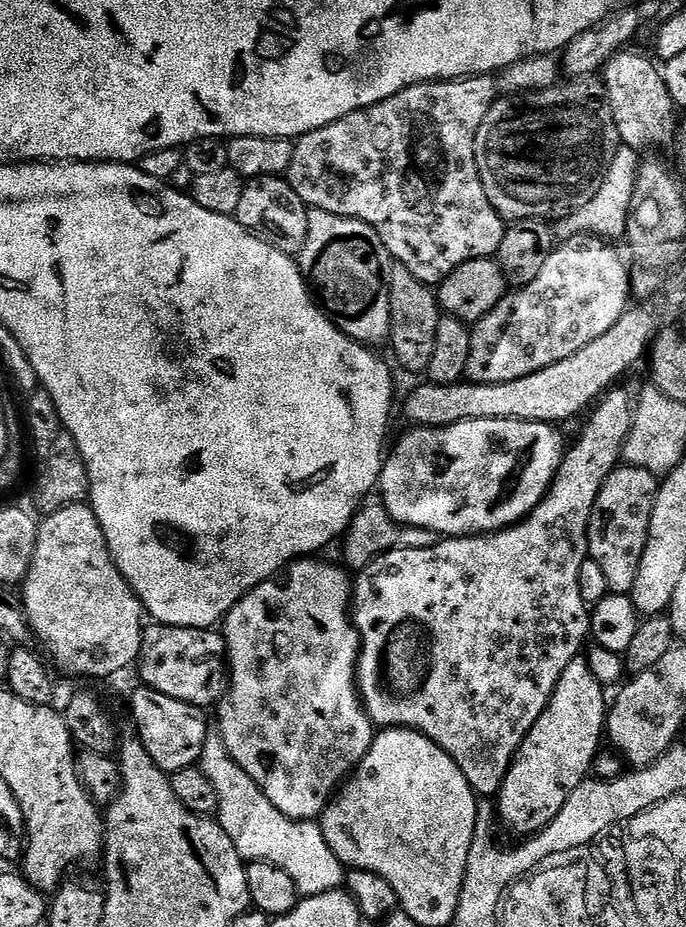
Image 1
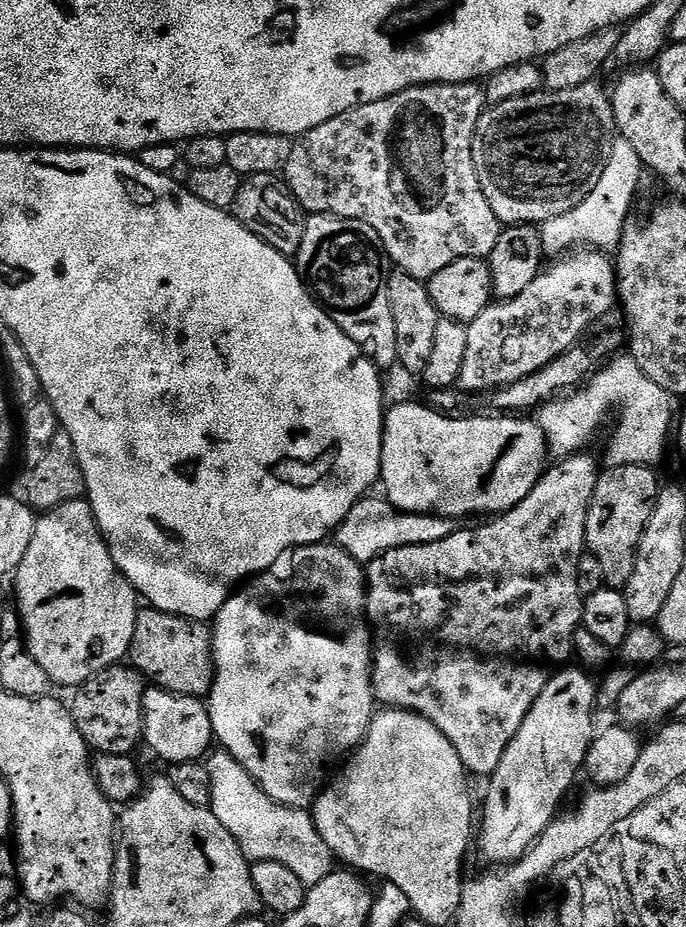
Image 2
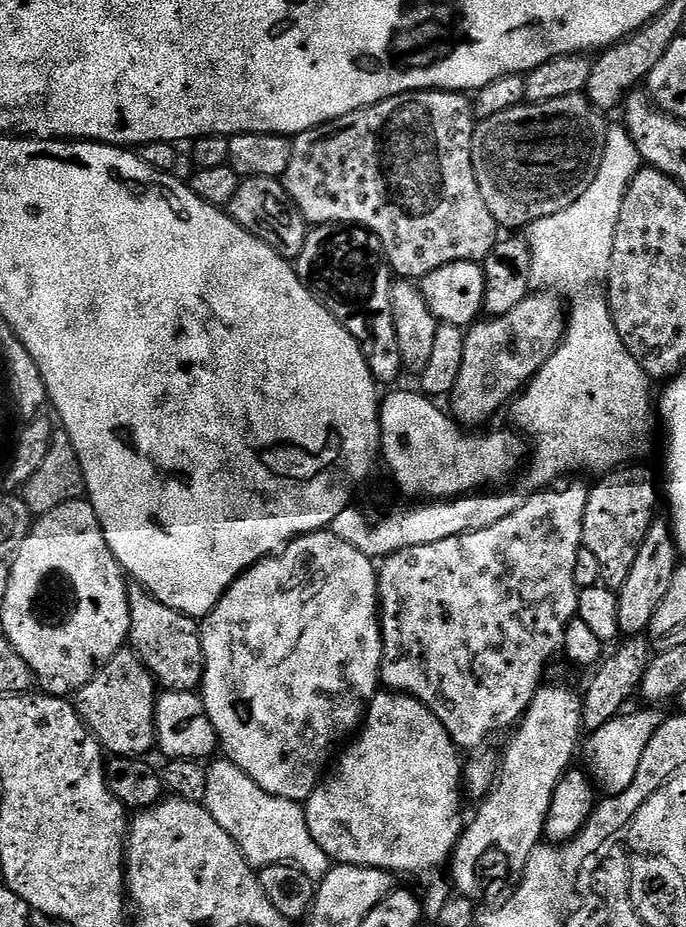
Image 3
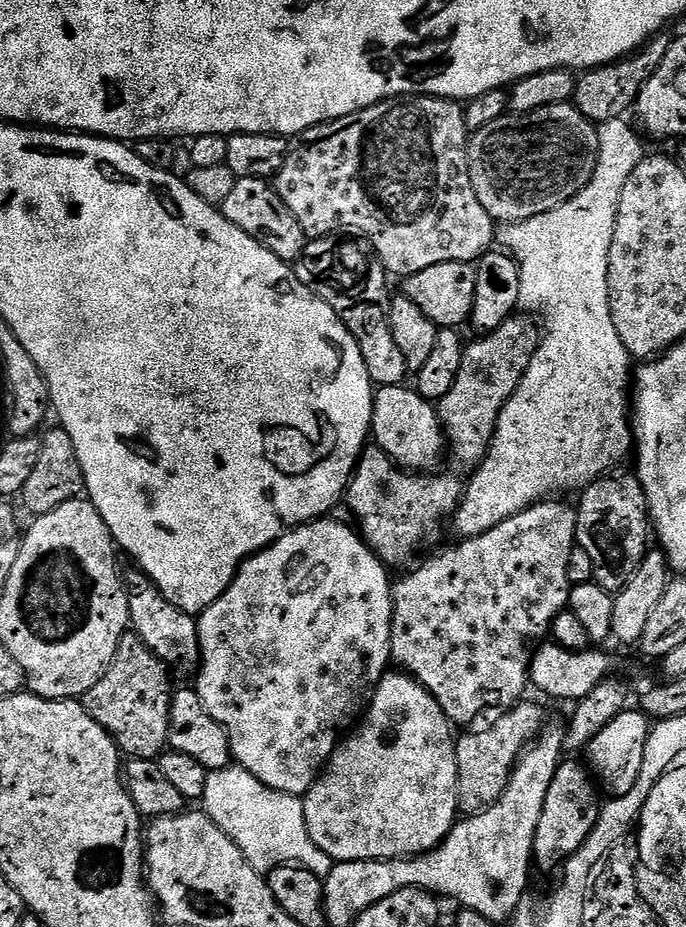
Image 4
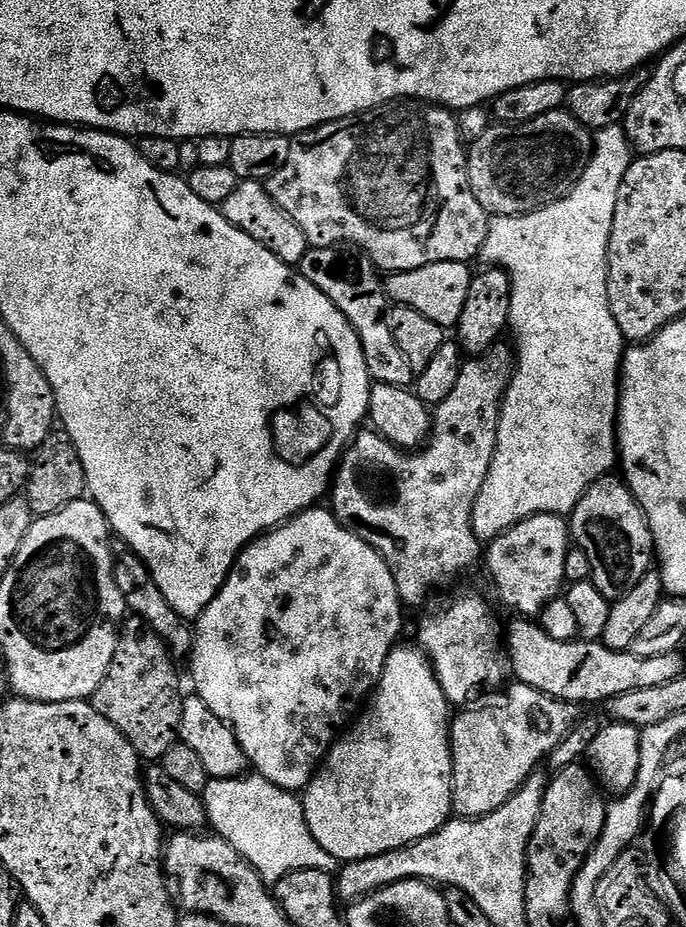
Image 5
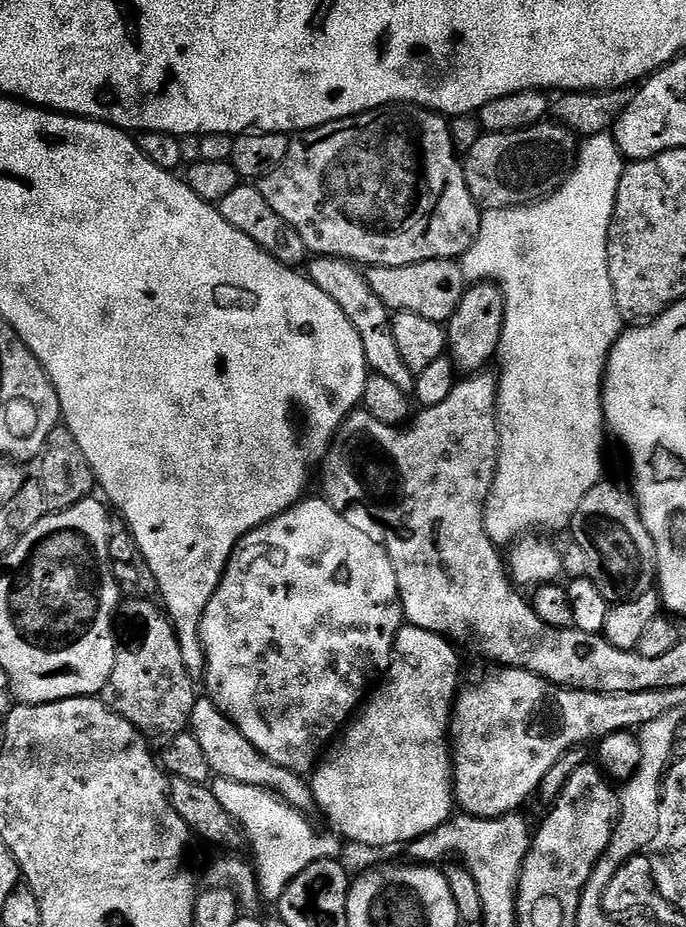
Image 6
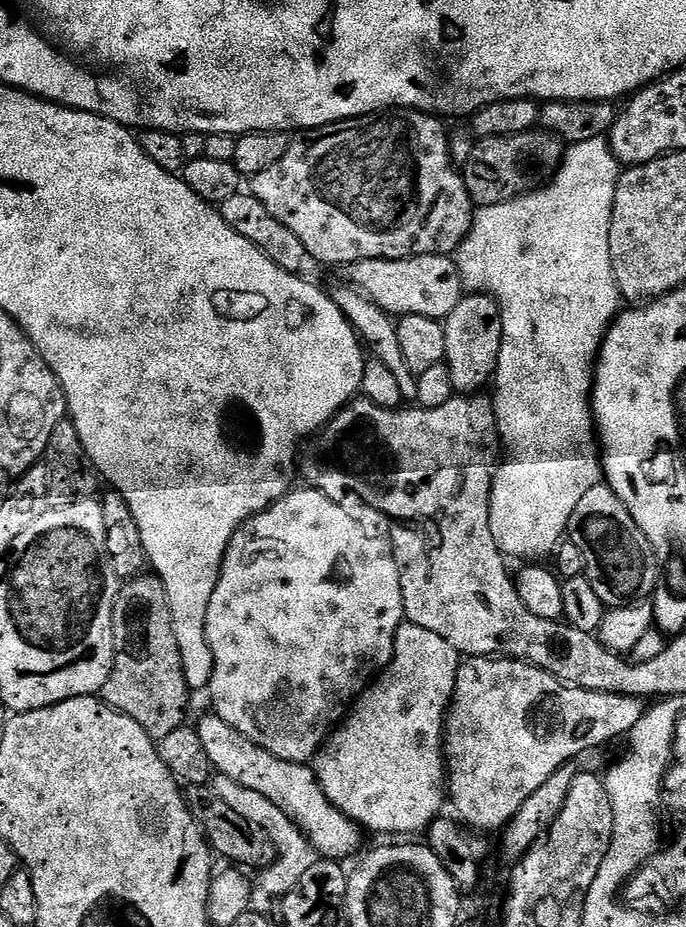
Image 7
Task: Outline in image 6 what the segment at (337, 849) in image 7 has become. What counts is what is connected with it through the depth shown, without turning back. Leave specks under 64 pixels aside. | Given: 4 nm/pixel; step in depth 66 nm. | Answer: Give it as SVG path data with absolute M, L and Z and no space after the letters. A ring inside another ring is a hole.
M207 698L197 699L190 731L198 743L202 745L202 751L206 753L206 762L210 762L213 773L221 780L233 780L242 782L246 786L258 786L266 788L269 792L276 793L281 800L285 800L292 808L308 810L313 807L312 789L309 781L303 775L286 770L270 758L266 758L250 741L234 726L229 716L223 716L214 706L214 702Z

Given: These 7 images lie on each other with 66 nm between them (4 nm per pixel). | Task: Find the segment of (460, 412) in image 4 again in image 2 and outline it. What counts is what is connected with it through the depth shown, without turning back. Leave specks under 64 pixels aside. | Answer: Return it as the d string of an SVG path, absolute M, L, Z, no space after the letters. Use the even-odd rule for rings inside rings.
M581 246L547 265L530 287L522 290L518 298L501 300L489 304L487 310L478 314L468 326L466 334L466 358L462 362L459 391L485 392L491 394L498 388L518 382L535 372L541 372L552 360L557 360L565 352L572 351L581 343L584 331L595 320L600 320L618 304L616 295L616 266L607 251Z

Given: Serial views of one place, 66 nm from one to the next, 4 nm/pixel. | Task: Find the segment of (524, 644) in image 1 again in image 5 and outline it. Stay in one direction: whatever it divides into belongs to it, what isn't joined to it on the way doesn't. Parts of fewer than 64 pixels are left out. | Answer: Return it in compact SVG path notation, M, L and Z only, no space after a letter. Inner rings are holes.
M538 514L518 522L486 548L486 564L500 600L524 618L536 618L566 588L566 554L570 524L563 516ZM456 596L437 616L426 617L420 624L418 644L428 653L449 705L467 705L468 696L479 688L496 690L509 679L510 668L502 651L502 628L496 625L491 610L480 596Z

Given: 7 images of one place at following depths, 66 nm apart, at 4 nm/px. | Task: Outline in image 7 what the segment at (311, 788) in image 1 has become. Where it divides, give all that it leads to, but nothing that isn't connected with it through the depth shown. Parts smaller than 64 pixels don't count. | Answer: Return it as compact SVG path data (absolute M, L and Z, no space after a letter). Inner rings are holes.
M300 486L295 490L283 496L277 504L271 504L264 512L259 512L252 517L247 524L244 524L236 532L235 540L230 542L228 553L224 556L224 565L220 571L218 578L218 586L214 590L214 598L210 598L210 610L206 614L206 638L210 650L214 654L214 674L212 675L212 683L210 685L210 693L212 692L212 704L215 715L222 718L222 722L226 722L230 726L234 726L234 730L238 730L238 734L242 734L246 738L250 738L250 742L254 742L258 746L262 746L262 750L270 750L270 754L274 754L278 758L282 758L286 762L294 762L295 764L308 764L315 761L317 752L324 746L324 741L332 735L334 729L348 715L356 700L368 689L369 684L373 683L379 677L380 673L388 667L388 663L392 660L394 654L394 642L396 641L396 631L400 629L401 624L405 623L404 615L404 599L402 598L402 582L398 574L398 566L396 559L392 557L392 546L387 539L375 540L372 536L367 536L364 533L364 528L347 512L347 507L344 504L334 502L330 498L326 498L326 494L322 494L316 488L311 486Z

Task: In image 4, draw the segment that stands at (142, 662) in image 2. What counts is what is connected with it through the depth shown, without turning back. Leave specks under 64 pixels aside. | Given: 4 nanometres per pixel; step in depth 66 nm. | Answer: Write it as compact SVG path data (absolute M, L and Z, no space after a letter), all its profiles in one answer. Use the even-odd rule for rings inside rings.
M133 570L132 573L123 577L124 586L128 590L128 614L130 617L130 628L135 635L138 635L150 646L150 650L168 667L177 677L195 677L200 670L200 630L198 620L193 613L183 612L175 608L172 603L163 596L156 588L156 583L146 573Z

